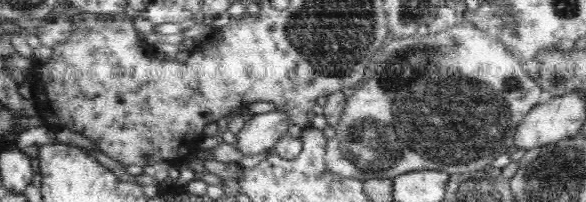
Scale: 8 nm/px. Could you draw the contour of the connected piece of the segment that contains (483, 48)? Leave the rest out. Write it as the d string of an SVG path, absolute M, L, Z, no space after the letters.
M468 21L456 22L453 27L449 27L445 31L429 33L426 36L415 33L411 37L388 38L387 42L376 52L372 61L373 77L368 81L360 82L355 87L354 94L348 97L343 115L336 128L337 133L331 141L328 141L325 153L325 166L329 168L331 173L346 178L355 178L362 182L373 178L394 178L404 173L423 169L441 170L450 175L483 170L490 166L494 157L505 153L509 147L514 147L513 141L515 141L517 127L521 125L523 118L546 97L540 84L527 74L525 64L513 57L513 54L505 49L500 41L489 37L488 33L477 29L476 25Z

